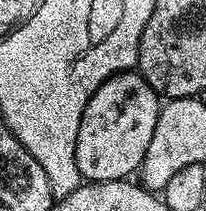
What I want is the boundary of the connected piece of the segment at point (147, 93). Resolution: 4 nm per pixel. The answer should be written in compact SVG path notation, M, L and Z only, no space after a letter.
M138 72L115 74L85 104L85 112L81 116L81 128L77 132L77 168L87 182L121 182L130 179L138 171L145 160L145 152L149 152L149 140L153 140L153 128L157 128L157 120L161 109L160 95L148 84Z

